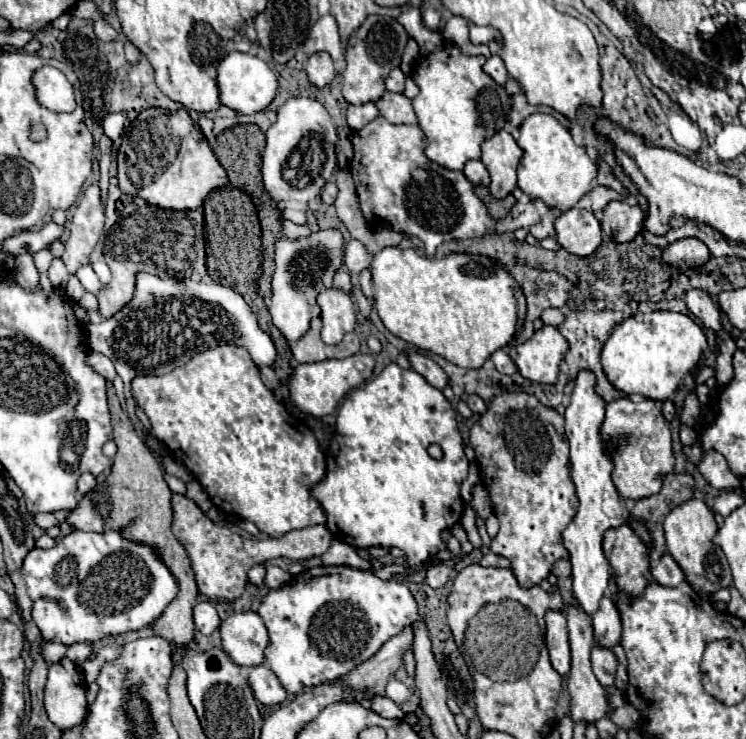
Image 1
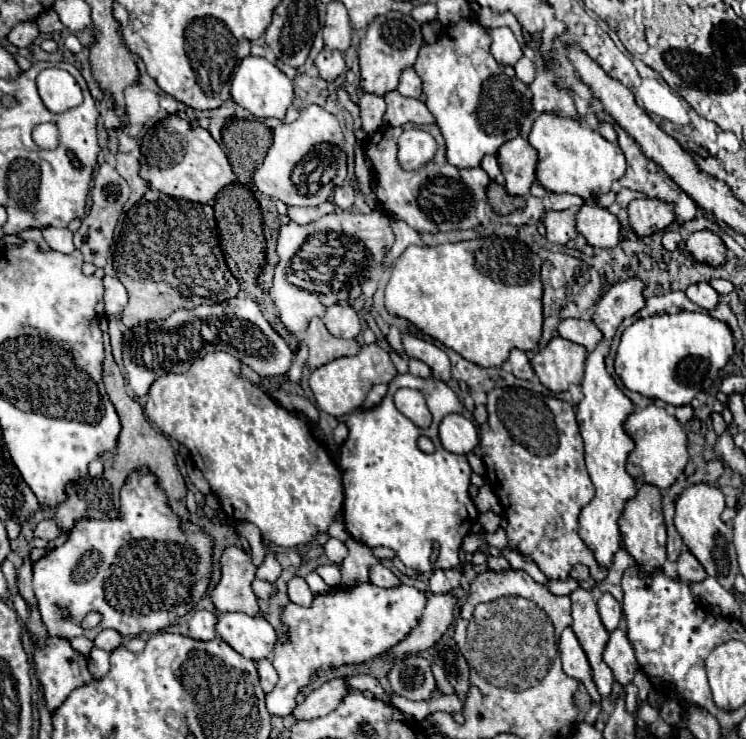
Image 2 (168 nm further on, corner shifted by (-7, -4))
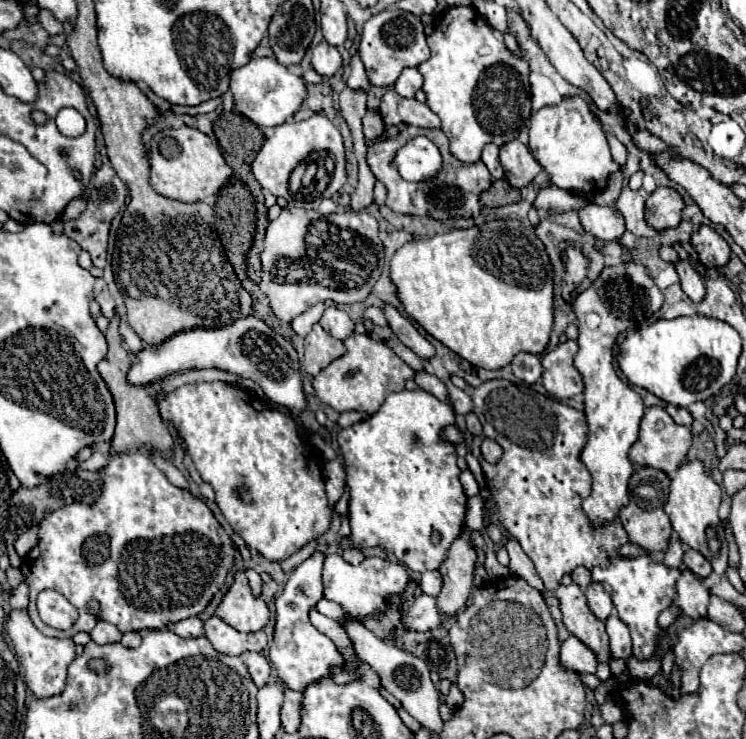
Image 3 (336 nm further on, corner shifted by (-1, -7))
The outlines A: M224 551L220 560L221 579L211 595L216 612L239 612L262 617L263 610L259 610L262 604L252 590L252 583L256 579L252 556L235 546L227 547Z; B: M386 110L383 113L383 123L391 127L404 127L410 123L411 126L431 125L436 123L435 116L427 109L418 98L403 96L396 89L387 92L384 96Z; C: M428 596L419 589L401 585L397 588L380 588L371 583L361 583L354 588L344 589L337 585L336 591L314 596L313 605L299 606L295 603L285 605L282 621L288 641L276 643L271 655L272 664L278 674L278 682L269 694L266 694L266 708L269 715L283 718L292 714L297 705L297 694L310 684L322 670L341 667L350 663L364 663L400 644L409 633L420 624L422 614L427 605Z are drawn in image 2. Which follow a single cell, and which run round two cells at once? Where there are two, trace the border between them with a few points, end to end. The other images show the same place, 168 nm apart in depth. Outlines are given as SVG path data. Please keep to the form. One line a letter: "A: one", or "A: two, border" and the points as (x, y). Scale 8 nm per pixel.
A: one
B: one
C: one

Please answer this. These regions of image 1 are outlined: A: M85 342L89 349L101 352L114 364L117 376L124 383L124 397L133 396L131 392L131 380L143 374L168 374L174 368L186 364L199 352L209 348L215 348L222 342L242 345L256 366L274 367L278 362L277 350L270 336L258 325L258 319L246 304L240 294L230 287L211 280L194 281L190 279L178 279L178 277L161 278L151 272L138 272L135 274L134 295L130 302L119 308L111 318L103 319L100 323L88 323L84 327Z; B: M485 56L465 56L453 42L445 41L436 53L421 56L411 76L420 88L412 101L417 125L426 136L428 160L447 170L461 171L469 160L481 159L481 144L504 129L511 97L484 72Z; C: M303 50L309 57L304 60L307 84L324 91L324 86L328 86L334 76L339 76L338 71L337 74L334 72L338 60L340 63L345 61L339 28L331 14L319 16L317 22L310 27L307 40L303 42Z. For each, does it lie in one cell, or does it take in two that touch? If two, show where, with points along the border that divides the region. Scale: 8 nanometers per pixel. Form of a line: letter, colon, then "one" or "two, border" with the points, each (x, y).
A: one
B: one
C: two, border (308, 56), (318, 51), (324, 51), (336, 64)

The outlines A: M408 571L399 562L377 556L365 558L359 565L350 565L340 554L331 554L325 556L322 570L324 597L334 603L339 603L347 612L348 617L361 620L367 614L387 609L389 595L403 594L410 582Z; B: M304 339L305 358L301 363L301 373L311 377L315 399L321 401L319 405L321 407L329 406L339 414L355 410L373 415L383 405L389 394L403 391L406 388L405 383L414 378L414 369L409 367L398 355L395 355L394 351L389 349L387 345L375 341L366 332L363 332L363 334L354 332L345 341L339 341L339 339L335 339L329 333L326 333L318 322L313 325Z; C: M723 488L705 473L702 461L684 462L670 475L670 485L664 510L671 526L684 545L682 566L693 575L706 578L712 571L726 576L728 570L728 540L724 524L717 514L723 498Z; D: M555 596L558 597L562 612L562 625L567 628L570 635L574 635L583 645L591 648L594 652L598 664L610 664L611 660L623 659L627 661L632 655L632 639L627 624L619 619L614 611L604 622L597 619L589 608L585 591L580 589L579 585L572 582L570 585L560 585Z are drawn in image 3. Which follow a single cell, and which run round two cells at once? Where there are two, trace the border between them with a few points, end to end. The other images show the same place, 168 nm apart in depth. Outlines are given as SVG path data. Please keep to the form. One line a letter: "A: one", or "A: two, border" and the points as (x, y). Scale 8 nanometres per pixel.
A: one
B: two, border (342, 341), (345, 352), (311, 377)
C: two, border (685, 547), (696, 550), (710, 564), (712, 570)
D: two, border (604, 621), (608, 640), (611, 659)

